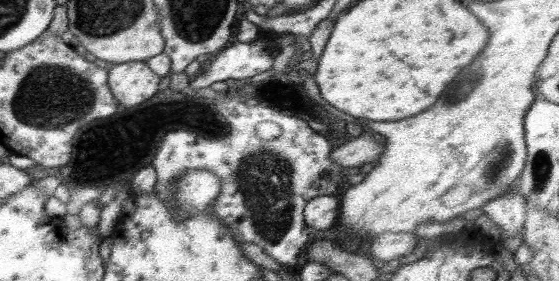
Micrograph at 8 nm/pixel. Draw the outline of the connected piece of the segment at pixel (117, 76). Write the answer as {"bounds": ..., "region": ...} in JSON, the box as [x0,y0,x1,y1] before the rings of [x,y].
{"bounds":[108,61,161,107],"region":[[[130,61],[116,64],[108,71],[108,86],[121,107],[134,107],[154,97],[161,78],[146,62]]]}

